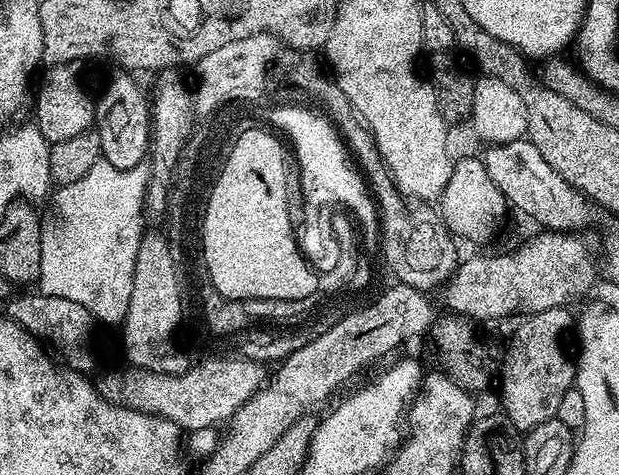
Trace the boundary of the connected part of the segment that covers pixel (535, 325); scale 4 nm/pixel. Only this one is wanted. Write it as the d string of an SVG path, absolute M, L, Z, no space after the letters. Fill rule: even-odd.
M567 307L548 308L539 314L529 315L518 326L518 331L514 334L514 339L510 342L510 347L506 350L506 359L500 362L500 382L502 378L502 406L504 417L515 426L518 431L525 432L536 428L536 424L544 424L549 418L557 415L560 408L560 400L564 397L564 392L572 389L576 382L576 366L566 355L566 350L562 347L562 337L572 330L572 314Z

